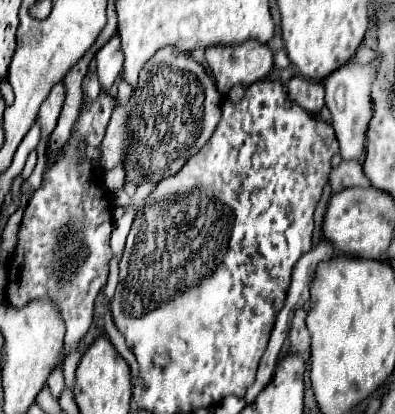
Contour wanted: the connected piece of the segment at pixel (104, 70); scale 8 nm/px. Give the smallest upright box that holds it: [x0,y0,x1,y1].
[96,35,124,91]

